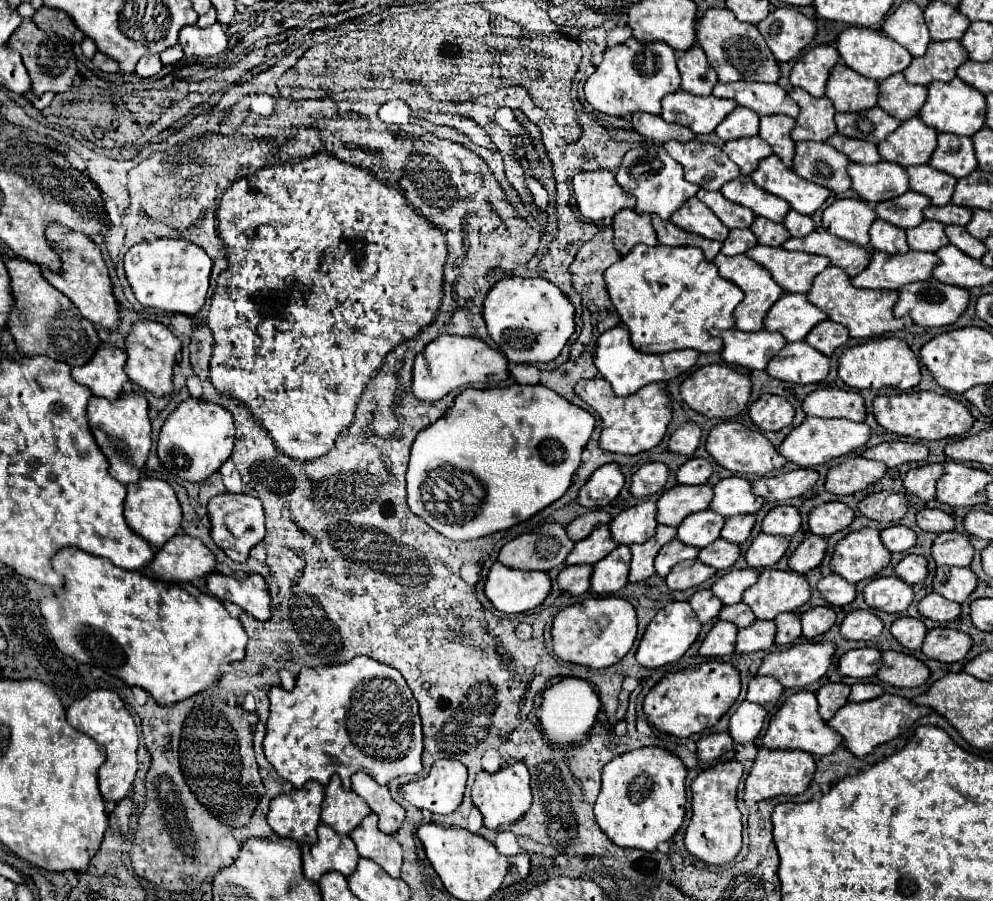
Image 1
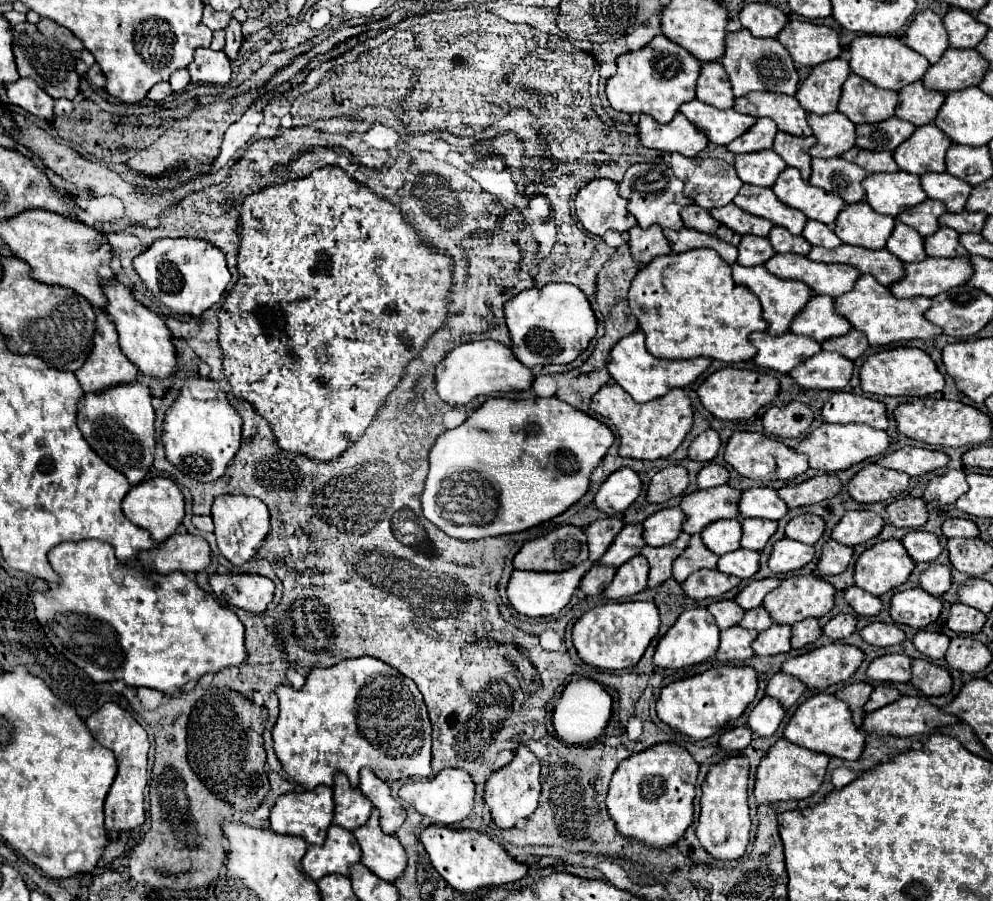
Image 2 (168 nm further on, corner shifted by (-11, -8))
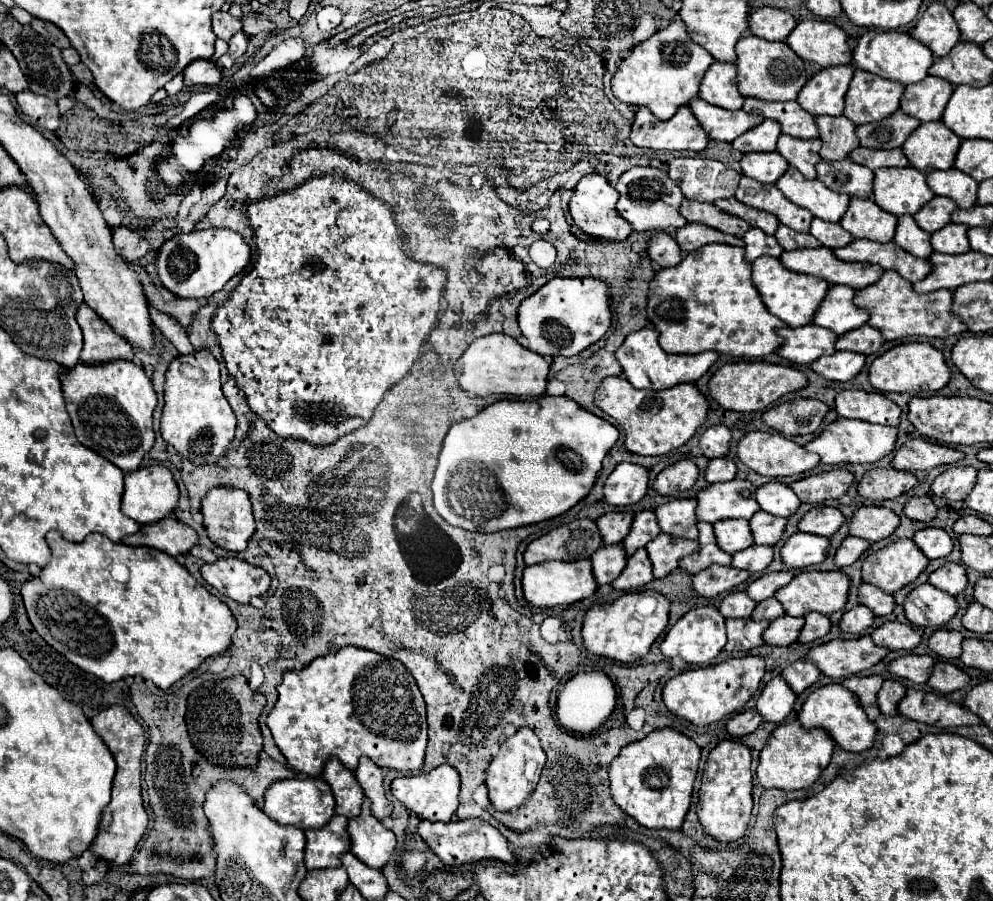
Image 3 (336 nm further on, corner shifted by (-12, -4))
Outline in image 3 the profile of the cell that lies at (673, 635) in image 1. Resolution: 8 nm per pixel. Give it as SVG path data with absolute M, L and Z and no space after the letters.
M701 606L689 610L685 616L681 616L673 628L667 632L665 640L661 642L661 652L665 658L683 658L689 664L697 666L707 666L725 646L727 636L725 636L725 618L719 614L715 606Z

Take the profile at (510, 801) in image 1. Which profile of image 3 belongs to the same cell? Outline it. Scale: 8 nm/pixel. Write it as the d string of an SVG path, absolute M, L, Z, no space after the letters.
M519 728L515 732L515 736L507 738L487 768L485 784L489 788L489 800L495 806L495 810L499 810L499 812L517 810L529 798L529 794L535 790L543 766L545 766L545 752L539 744L539 738L535 736L535 732L531 728Z

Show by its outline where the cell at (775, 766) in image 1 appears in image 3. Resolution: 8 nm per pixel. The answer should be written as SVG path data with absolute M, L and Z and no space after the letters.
M797 720L781 724L773 730L765 748L761 750L759 766L757 766L757 780L765 790L769 788L777 788L777 790L807 788L813 782L817 782L821 772L827 768L833 748L835 744L821 730L803 730Z

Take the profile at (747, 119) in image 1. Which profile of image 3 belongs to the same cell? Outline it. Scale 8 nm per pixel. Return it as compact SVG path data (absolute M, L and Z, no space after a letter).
M763 120L759 126L747 130L731 144L739 152L773 152L777 138L781 134L781 126L775 120Z

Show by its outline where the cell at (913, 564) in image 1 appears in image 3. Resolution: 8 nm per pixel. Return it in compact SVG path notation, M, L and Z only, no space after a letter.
M945 564L931 572L929 584L933 584L939 590L945 590L951 596L957 596L965 586L967 586L967 576L965 576L965 566L961 564Z

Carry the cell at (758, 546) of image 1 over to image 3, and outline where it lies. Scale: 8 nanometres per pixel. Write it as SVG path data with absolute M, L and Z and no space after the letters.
M797 532L781 548L781 560L789 570L803 570L807 566L823 562L827 548L829 538Z

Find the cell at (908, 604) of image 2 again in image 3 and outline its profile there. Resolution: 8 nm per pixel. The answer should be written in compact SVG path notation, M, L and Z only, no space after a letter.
M929 582L909 592L903 602L903 608L907 620L913 626L929 626L929 628L943 626L959 610L953 596L949 596L943 590L937 590Z

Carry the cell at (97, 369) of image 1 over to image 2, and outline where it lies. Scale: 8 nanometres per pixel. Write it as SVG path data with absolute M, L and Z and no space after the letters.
M96 312L94 346L90 358L76 370L76 378L84 392L98 392L122 382L132 382L138 376L138 368L128 362L118 346L118 334L114 324L104 312Z

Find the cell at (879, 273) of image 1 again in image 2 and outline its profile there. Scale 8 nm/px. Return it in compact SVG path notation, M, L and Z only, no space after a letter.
M926 258L916 264L906 264L906 276L892 284L890 290L896 298L928 296L934 298L954 286L968 282L974 268L966 258Z

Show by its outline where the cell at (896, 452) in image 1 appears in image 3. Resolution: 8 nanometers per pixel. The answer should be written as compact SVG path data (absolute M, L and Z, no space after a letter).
M923 438L907 440L893 456L891 466L897 470L931 470L941 464L955 464L963 458L963 452L957 448L949 448L943 444L927 442Z

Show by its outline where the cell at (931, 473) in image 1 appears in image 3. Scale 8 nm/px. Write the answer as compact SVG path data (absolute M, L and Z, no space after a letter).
M971 466L949 468L935 478L931 492L935 496L943 496L949 500L965 500L971 488L975 486L975 478L977 478L977 470Z

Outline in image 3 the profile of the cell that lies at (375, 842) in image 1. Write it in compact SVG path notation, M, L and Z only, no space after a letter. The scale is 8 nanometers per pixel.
M367 798L363 800L363 810L359 818L349 820L349 834L351 852L369 868L383 870L391 854L395 852L397 838L371 814L371 802Z

